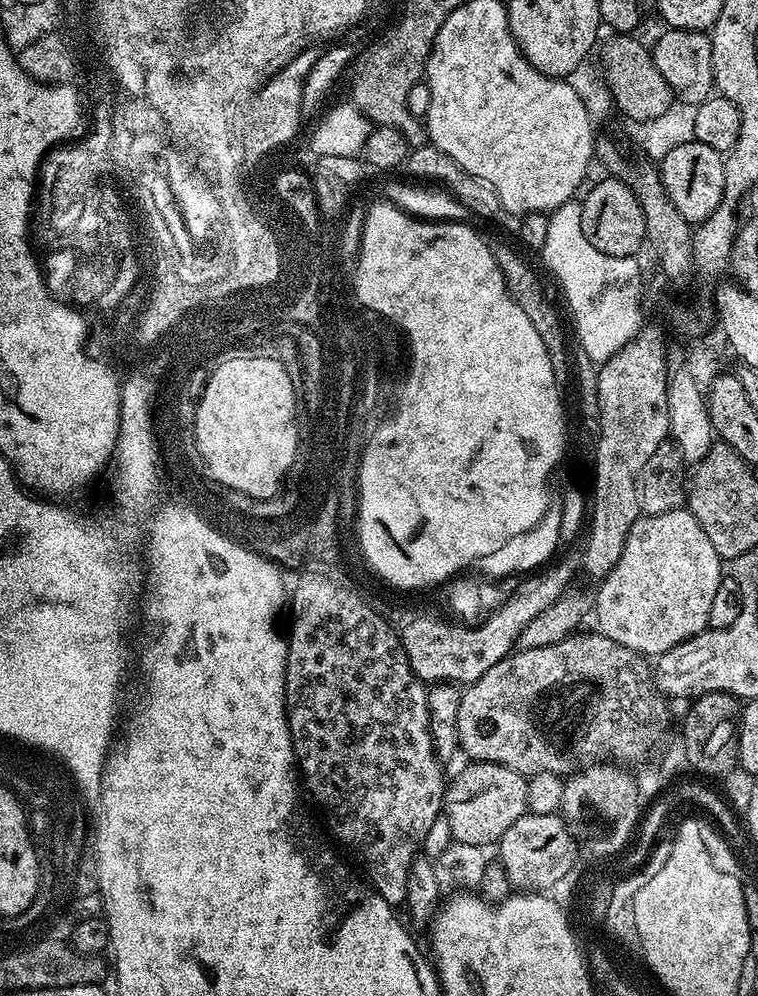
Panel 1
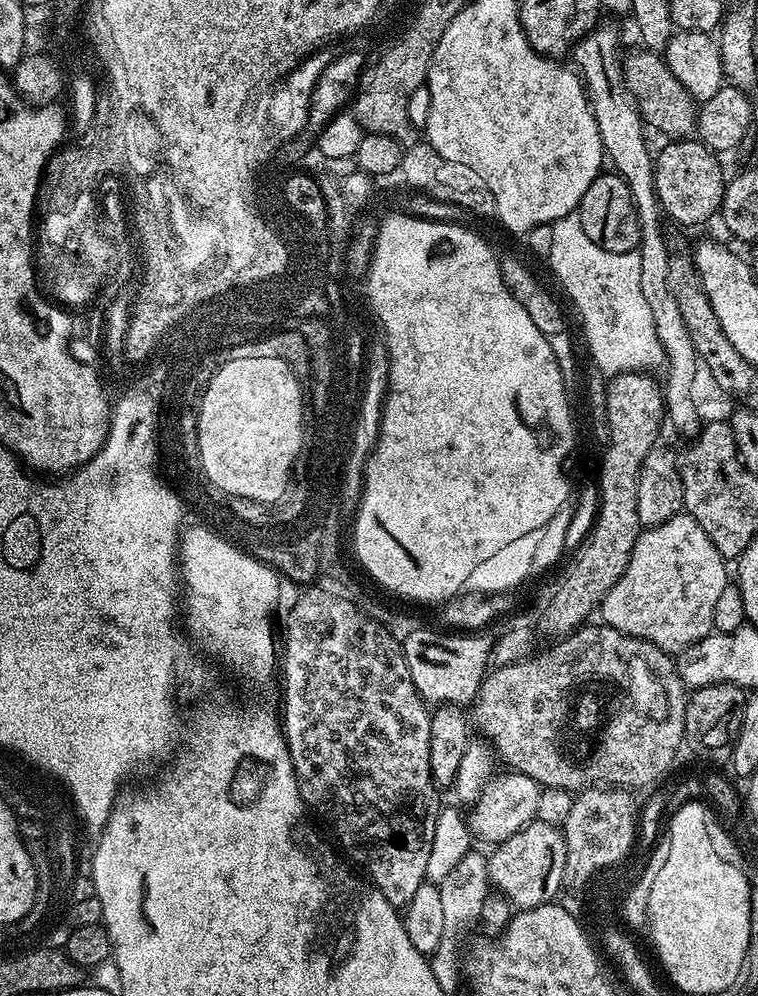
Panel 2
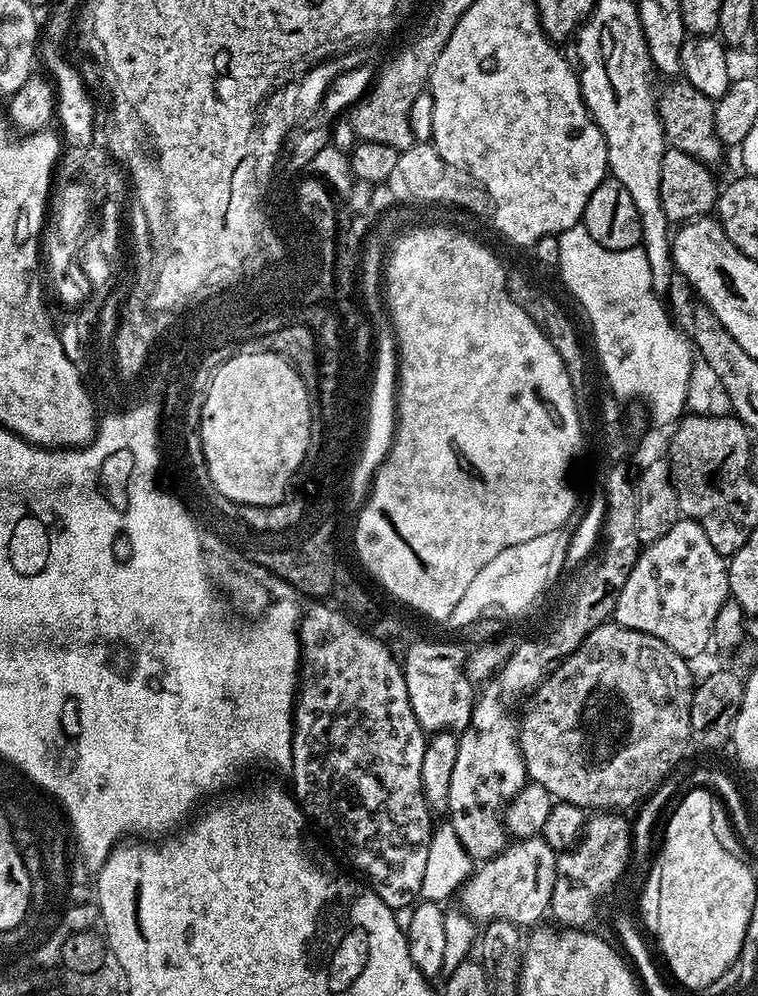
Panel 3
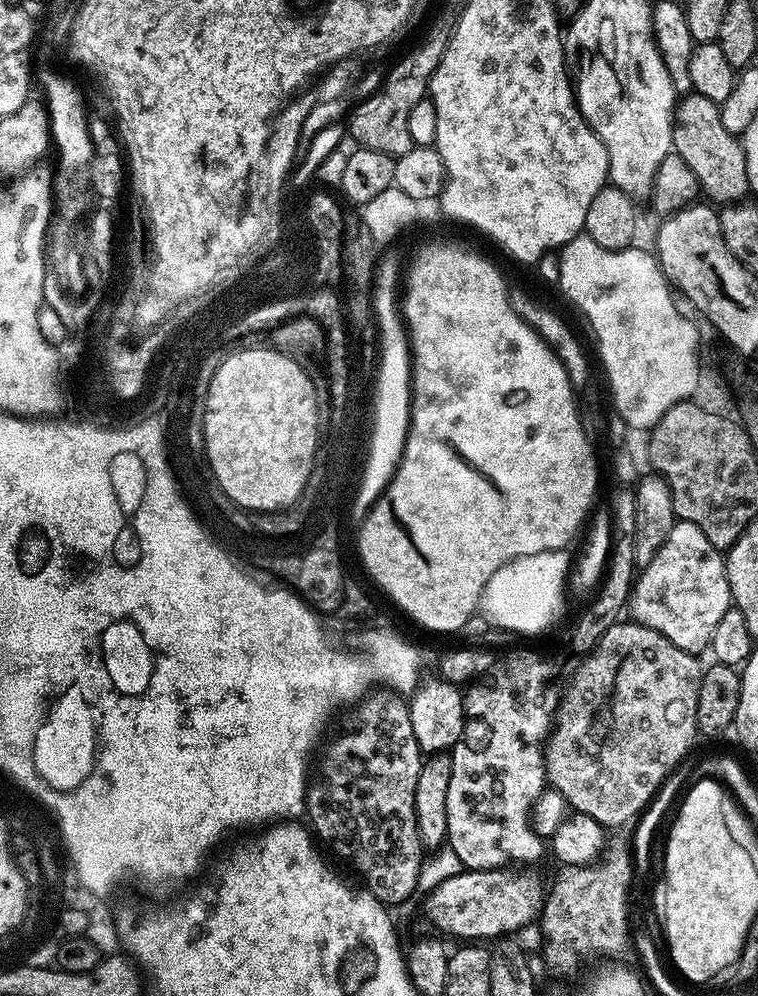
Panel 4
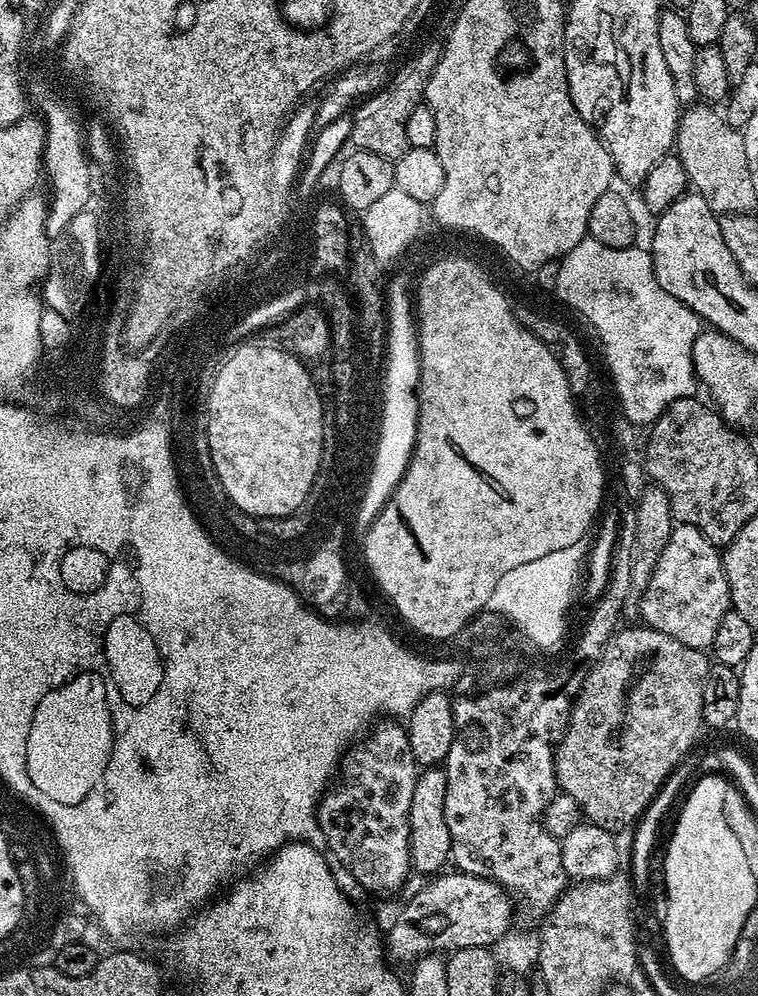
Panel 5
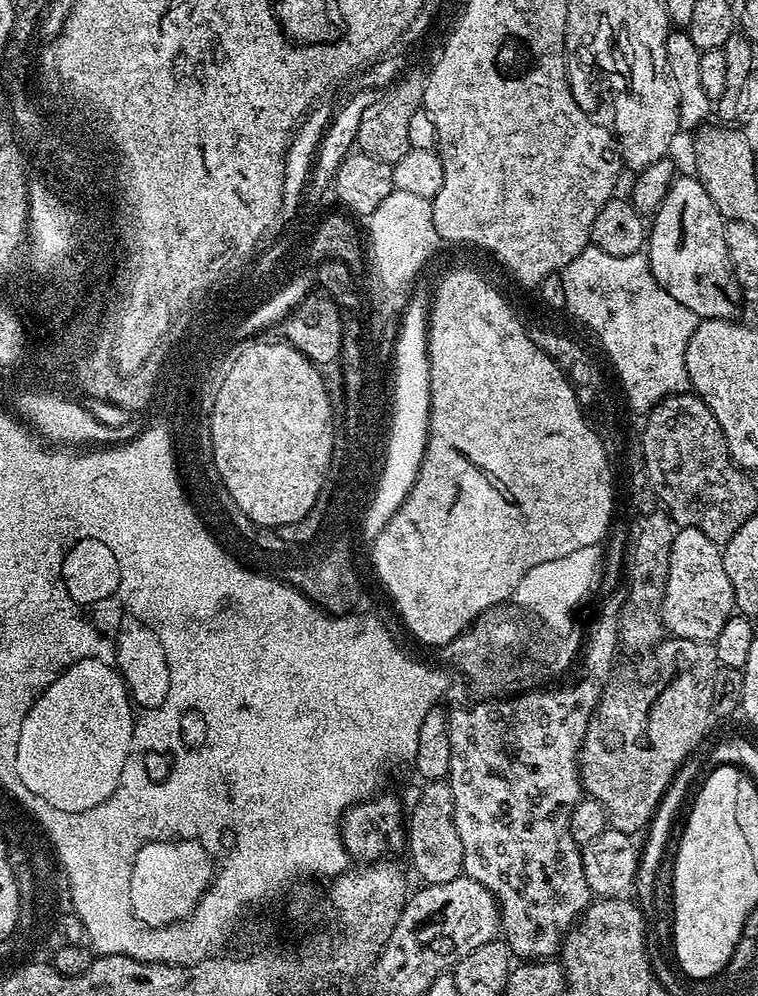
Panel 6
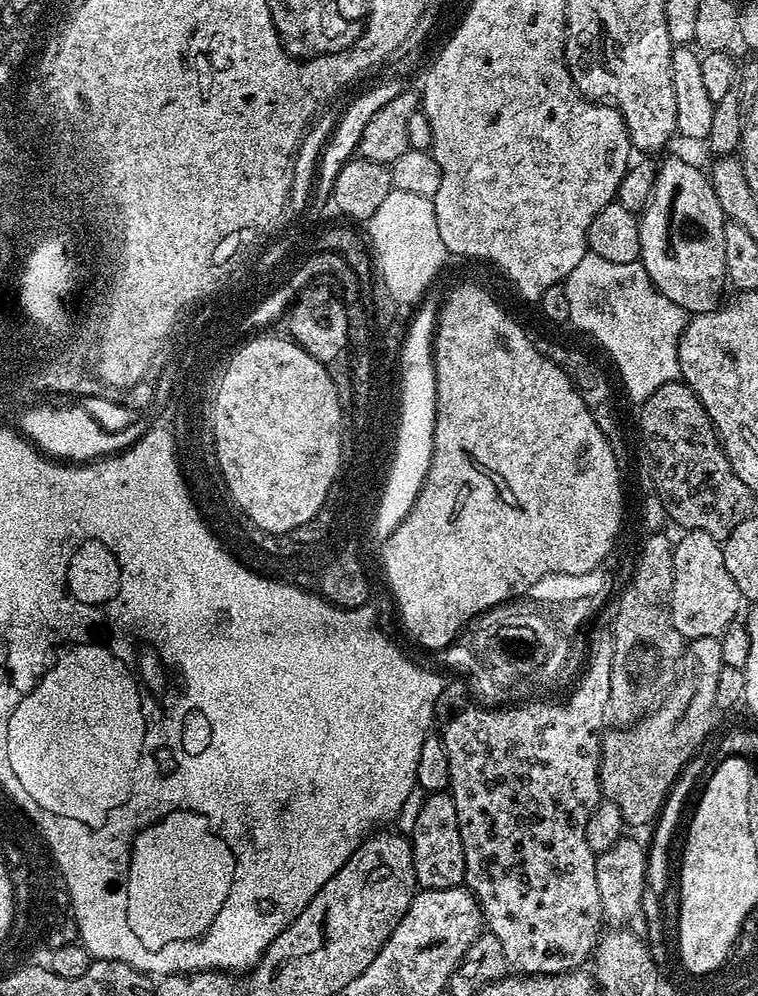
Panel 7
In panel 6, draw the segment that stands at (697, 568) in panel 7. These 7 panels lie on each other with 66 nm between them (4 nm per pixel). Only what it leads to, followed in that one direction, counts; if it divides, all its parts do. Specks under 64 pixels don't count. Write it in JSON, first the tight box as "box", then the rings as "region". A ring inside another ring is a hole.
{"box":[660,528,734,644],"region":[[[680,528],[670,550],[666,588],[660,607],[660,621],[675,639],[697,640],[703,644],[715,641],[718,630],[733,615],[734,590],[726,578],[721,545],[710,542],[702,530]]]}

